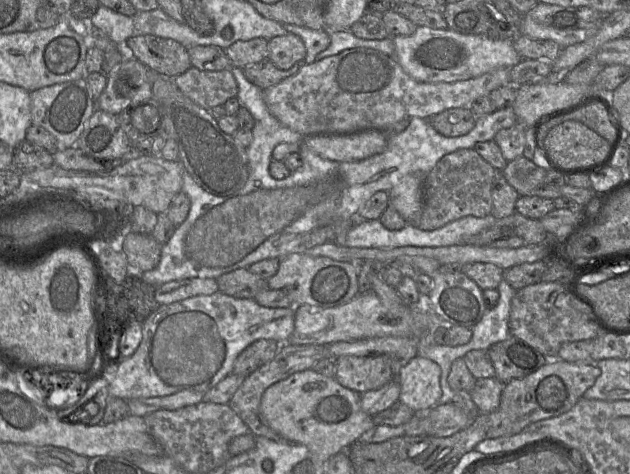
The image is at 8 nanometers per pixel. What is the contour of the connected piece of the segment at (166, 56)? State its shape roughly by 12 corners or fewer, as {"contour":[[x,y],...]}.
{"contour":[[153,35],[127,40],[125,54],[170,78],[192,67],[188,48]]}

